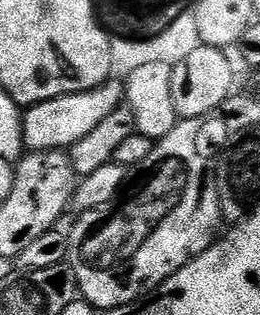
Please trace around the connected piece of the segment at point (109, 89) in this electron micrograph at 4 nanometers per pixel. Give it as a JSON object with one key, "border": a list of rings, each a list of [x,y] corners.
{"border":[[[111,78],[106,83],[87,92],[73,92],[57,96],[39,104],[29,105],[22,117],[22,143],[30,152],[57,152],[68,150],[80,138],[92,134],[106,118],[124,104],[124,84]]]}

